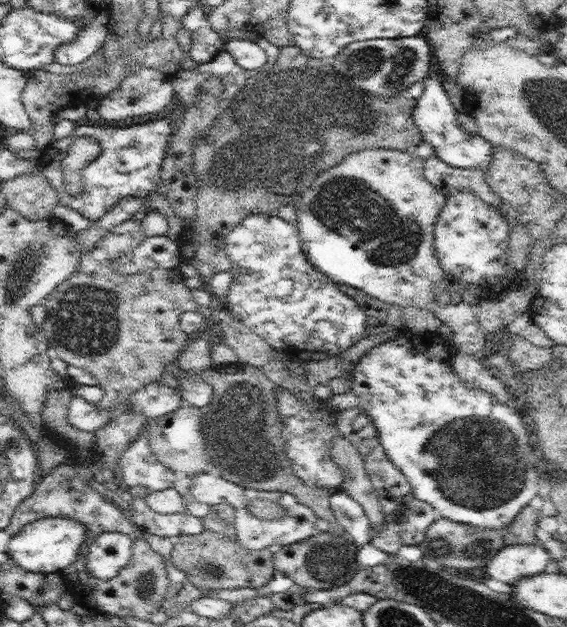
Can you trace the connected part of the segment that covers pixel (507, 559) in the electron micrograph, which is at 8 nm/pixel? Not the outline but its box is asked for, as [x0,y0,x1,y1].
[487,543,549,585]

